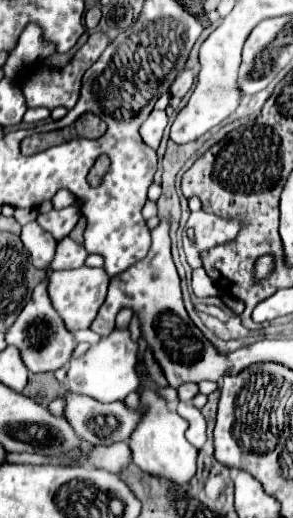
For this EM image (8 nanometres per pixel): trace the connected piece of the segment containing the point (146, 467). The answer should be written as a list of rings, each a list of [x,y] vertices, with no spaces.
[[[145,390],[141,394],[141,404],[147,408],[147,412],[129,438],[135,466],[139,466],[145,474],[163,478],[175,486],[187,484],[197,472],[197,448],[191,446],[185,438],[189,422],[177,412],[171,412],[155,390]]]

